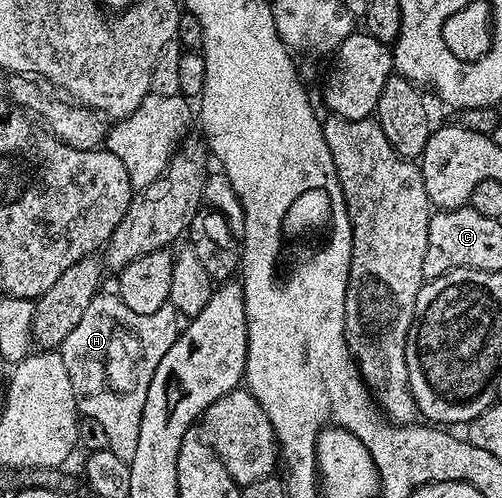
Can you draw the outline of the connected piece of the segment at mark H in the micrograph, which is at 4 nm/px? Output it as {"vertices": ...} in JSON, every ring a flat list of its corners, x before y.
{"vertices":[[105,294,93,296,79,325,67,333,67,341,61,343,59,350,71,376,78,412,95,417,107,432,108,450,129,463,139,446,139,425,143,421,143,405,147,405,151,377,155,377,163,353,171,349,178,337,179,316,172,305,148,315,135,313,116,294]]}

